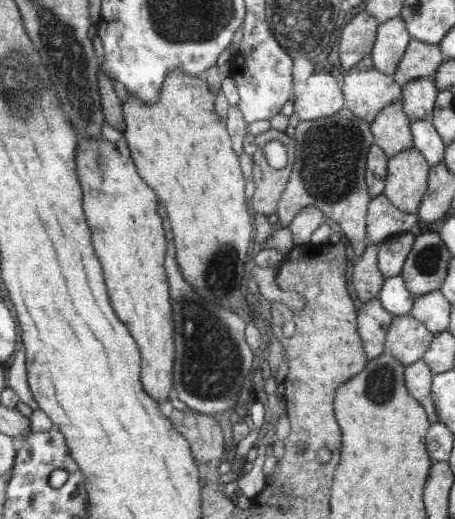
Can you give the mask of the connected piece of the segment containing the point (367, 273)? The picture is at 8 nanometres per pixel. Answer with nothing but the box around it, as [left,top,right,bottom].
[352,244,386,304]

